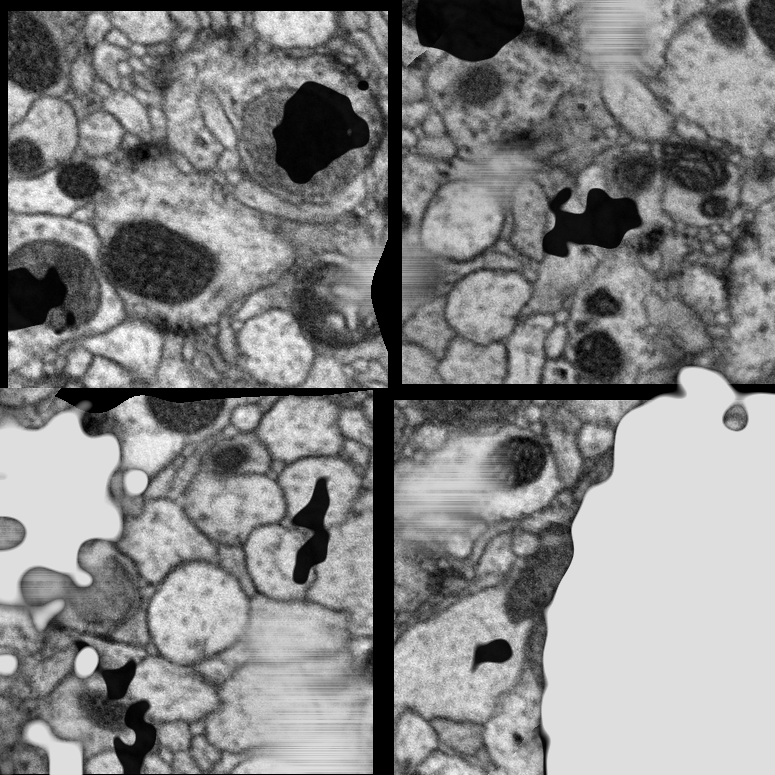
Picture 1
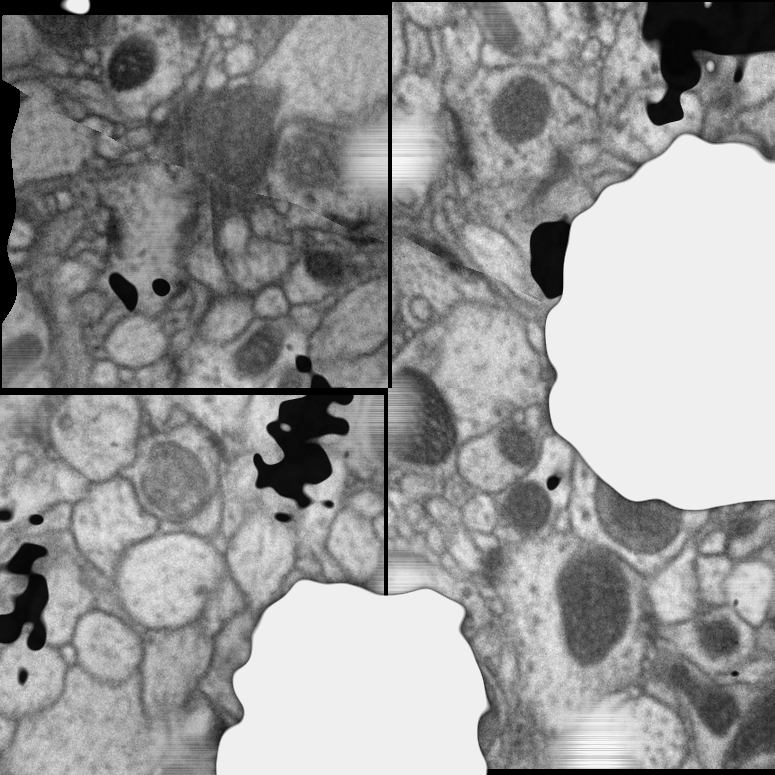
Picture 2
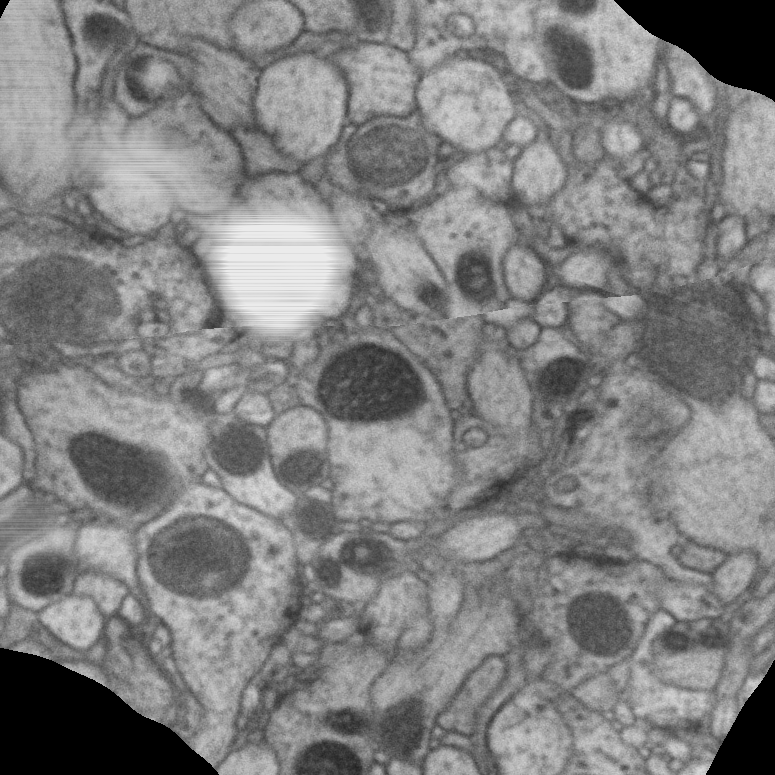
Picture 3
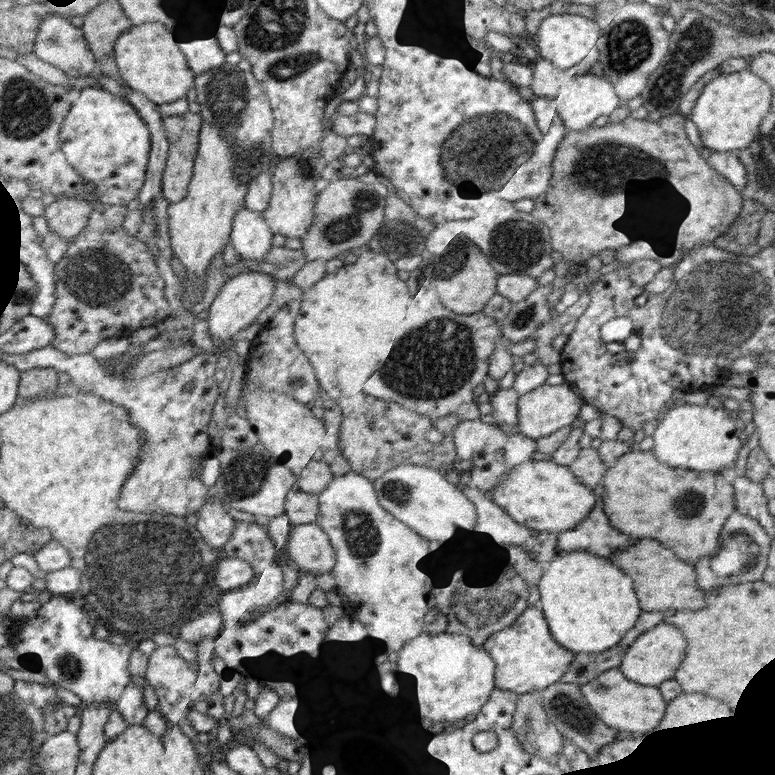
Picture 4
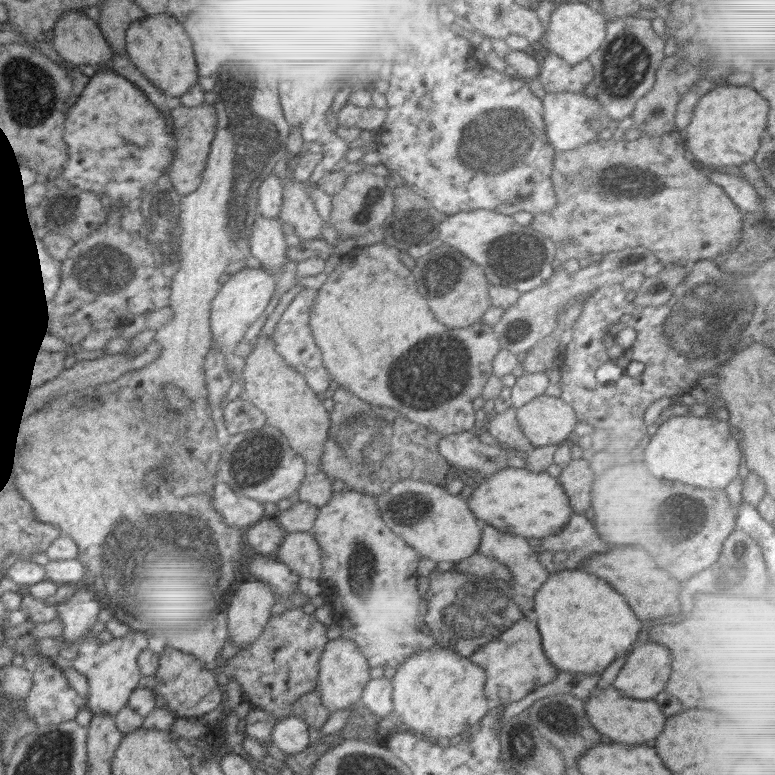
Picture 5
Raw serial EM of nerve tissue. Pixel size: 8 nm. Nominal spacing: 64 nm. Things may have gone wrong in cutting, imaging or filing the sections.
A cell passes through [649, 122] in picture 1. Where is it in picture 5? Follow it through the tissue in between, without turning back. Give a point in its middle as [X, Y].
[244, 297]

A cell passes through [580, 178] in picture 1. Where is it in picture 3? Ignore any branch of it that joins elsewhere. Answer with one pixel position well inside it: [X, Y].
[445, 598]

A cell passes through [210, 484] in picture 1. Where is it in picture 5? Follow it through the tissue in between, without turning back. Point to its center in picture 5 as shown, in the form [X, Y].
[624, 720]

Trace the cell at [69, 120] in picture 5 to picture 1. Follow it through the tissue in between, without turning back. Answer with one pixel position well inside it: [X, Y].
[463, 218]

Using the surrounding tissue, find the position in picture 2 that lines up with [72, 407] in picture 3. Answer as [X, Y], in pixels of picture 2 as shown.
[553, 679]

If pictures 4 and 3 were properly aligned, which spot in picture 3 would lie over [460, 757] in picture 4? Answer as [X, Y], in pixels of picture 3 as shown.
[487, 22]

